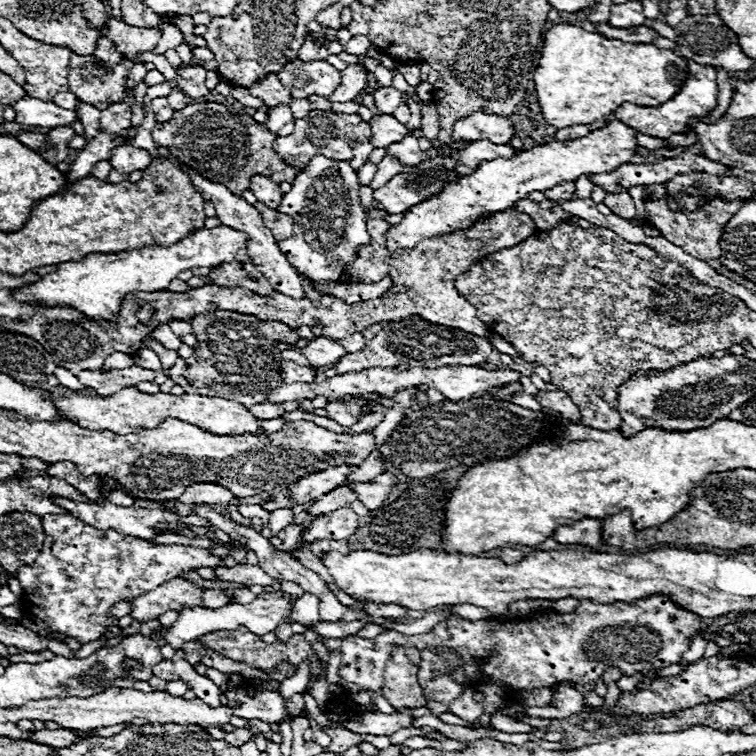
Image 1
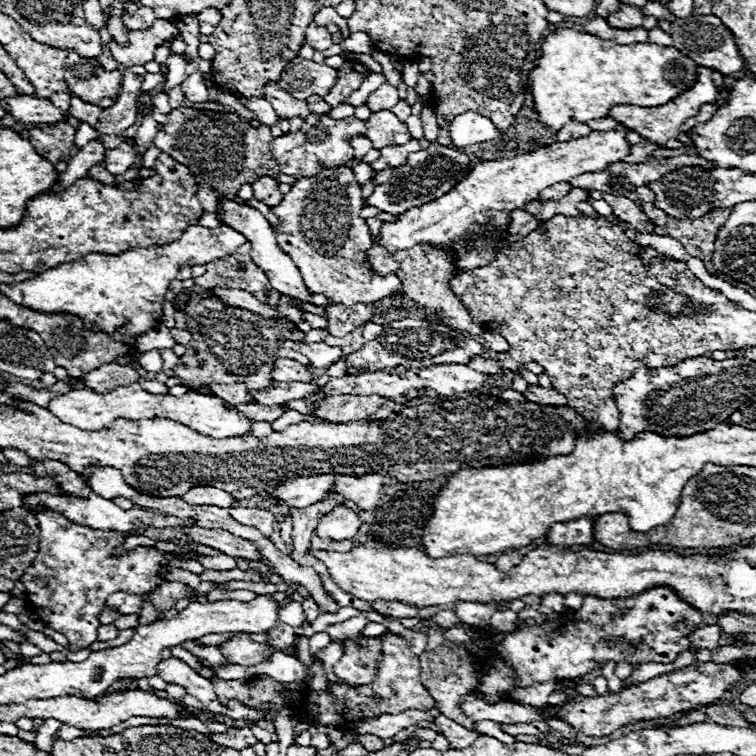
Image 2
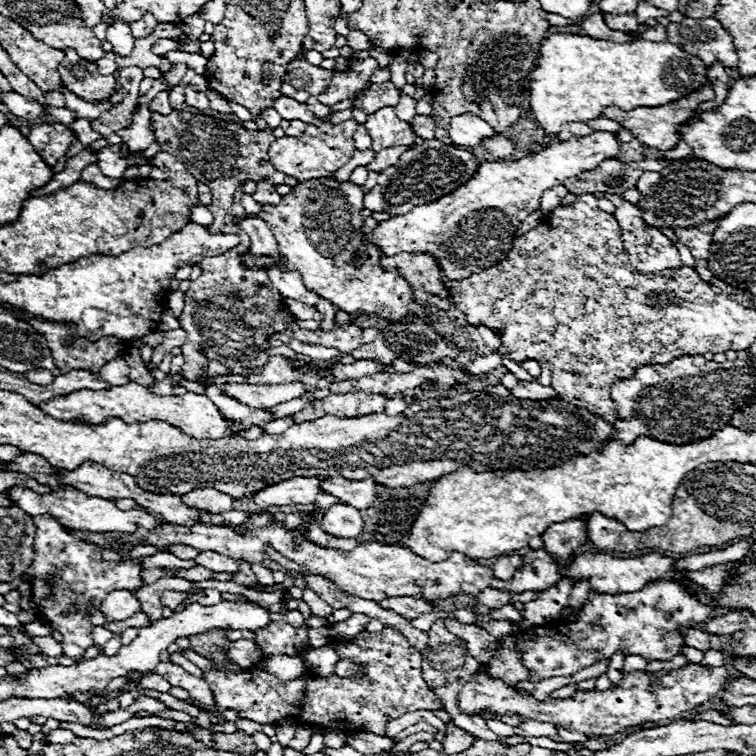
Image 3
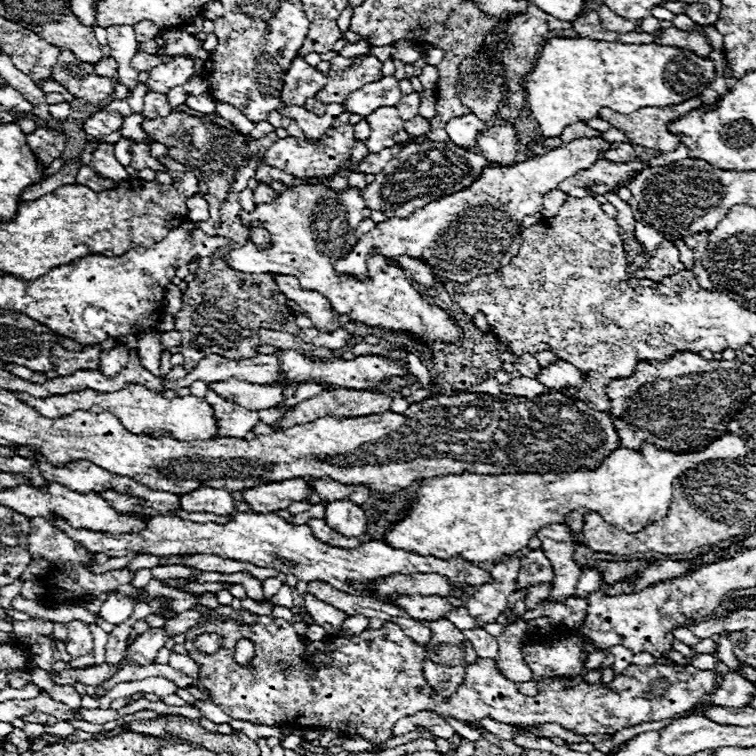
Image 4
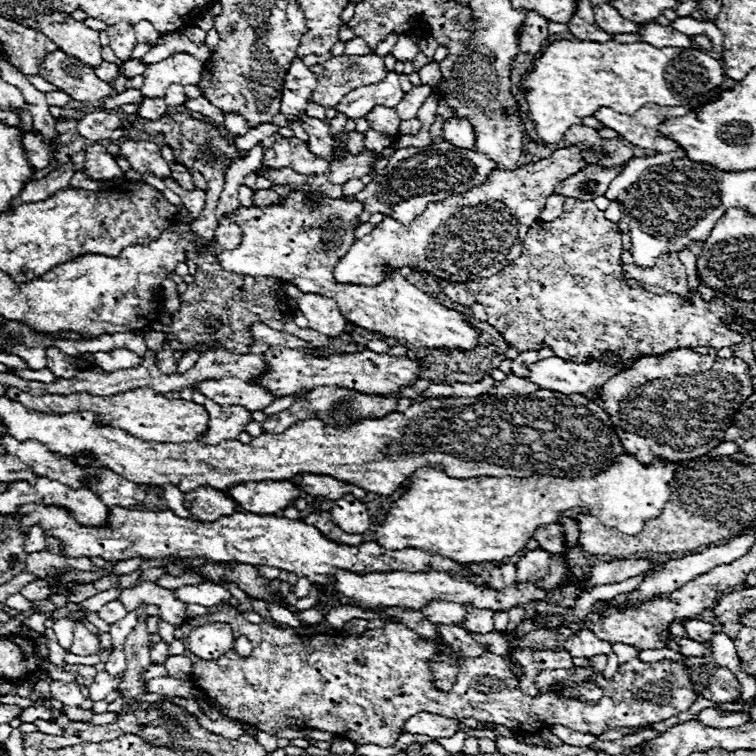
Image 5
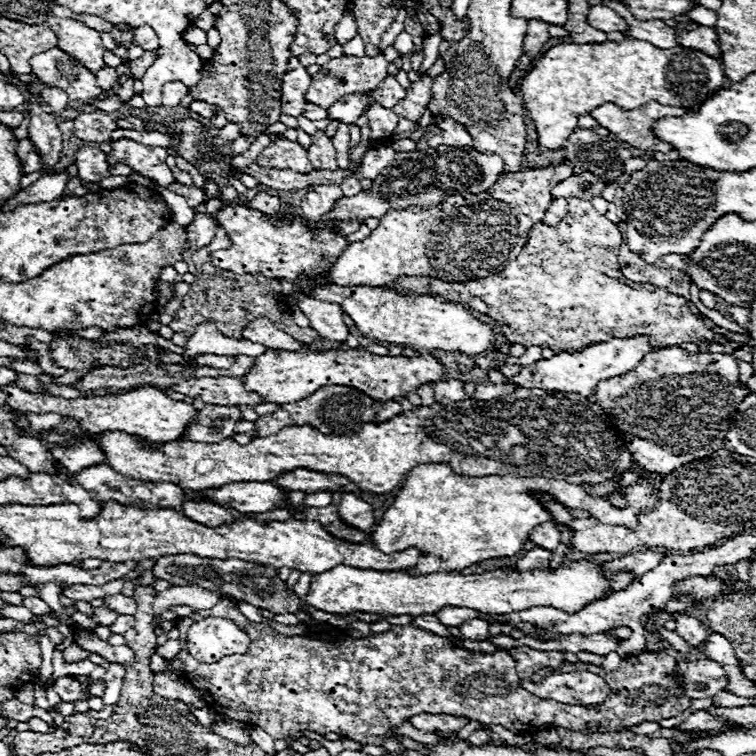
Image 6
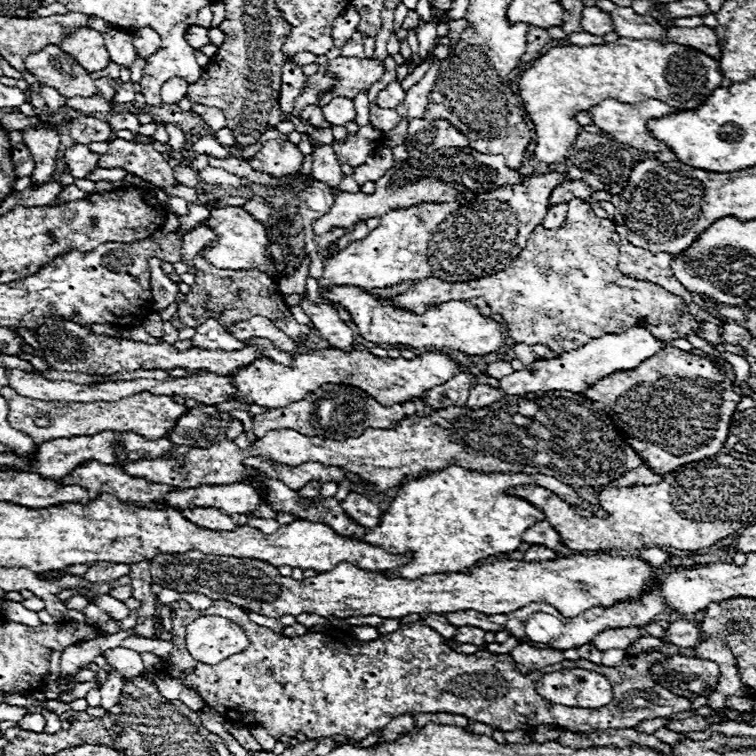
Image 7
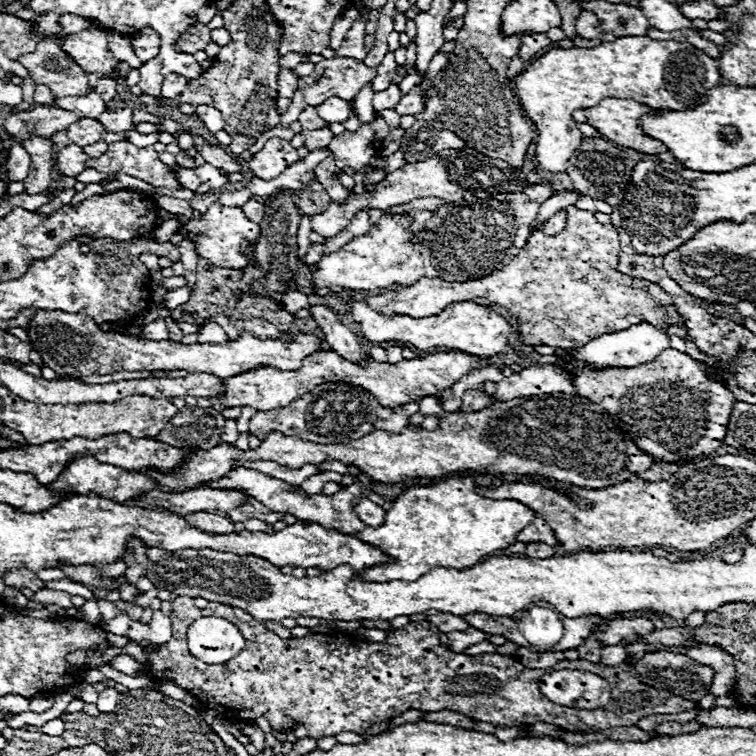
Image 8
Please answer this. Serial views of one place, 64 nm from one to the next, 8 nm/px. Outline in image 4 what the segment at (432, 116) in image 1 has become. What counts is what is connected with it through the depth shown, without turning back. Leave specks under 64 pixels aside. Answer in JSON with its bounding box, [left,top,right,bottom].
[406,116,430,136]

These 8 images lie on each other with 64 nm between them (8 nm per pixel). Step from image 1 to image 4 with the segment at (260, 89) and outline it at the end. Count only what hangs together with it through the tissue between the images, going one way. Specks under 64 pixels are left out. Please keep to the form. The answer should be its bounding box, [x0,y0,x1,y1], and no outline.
[278,104,344,140]

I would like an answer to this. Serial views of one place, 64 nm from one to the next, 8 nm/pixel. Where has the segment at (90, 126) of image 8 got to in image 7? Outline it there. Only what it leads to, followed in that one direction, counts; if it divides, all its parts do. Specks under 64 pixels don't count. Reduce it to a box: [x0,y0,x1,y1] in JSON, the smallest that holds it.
[70,114,112,144]

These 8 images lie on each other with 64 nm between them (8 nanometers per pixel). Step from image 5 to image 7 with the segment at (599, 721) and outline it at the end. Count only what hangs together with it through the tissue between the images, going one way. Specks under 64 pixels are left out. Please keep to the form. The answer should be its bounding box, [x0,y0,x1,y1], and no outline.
[162,600,690,742]

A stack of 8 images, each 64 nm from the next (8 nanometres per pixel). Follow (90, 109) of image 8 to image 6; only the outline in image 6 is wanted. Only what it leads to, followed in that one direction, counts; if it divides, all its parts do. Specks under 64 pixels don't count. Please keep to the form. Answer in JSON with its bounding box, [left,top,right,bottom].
[94,94,124,114]

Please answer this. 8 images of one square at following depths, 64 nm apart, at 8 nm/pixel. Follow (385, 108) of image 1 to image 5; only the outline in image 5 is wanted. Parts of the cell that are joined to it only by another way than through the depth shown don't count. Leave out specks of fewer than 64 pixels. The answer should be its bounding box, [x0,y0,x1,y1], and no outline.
[336,72,404,118]

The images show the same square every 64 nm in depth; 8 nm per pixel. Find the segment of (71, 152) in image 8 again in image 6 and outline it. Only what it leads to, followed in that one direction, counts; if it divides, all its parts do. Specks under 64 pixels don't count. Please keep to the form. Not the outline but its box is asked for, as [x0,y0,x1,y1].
[76,146,112,182]

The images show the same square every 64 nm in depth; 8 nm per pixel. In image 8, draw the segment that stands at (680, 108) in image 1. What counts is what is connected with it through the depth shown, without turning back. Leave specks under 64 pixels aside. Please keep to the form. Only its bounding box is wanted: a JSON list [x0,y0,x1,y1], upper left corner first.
[584,98,668,154]

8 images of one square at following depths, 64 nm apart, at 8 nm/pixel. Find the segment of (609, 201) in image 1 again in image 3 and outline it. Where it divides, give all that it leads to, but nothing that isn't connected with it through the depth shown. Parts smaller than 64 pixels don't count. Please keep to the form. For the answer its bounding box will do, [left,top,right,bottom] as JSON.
[603,193,682,274]

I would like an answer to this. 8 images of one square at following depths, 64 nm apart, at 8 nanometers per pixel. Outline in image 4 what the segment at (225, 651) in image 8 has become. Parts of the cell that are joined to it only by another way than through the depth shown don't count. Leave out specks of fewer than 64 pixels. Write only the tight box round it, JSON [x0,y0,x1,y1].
[194,633,254,666]

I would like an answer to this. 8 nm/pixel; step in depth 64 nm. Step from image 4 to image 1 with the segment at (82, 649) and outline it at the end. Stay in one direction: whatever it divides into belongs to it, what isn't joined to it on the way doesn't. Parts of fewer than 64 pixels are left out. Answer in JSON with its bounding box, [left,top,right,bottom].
[16,516,222,644]

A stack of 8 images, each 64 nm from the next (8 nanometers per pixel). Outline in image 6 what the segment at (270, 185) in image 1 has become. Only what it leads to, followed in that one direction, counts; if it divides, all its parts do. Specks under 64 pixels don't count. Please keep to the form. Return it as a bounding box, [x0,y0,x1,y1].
[248,192,280,216]

